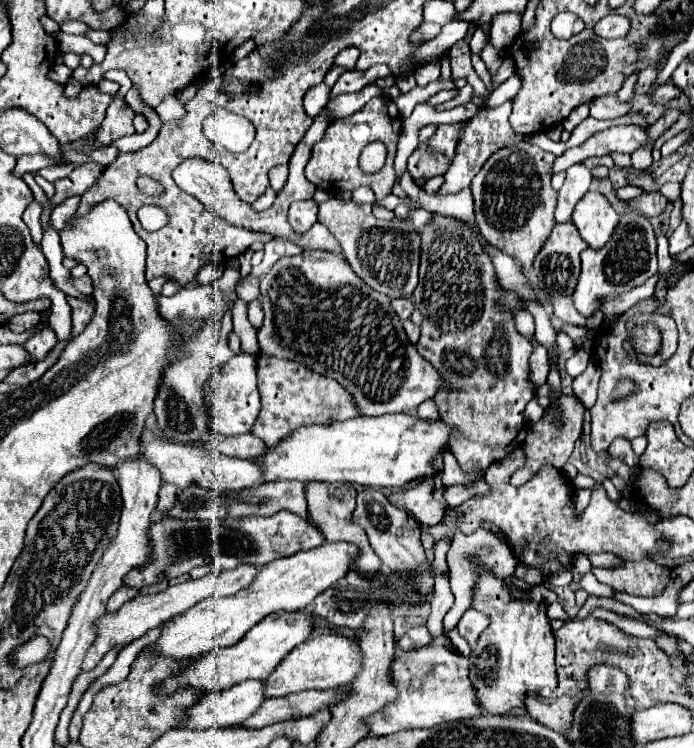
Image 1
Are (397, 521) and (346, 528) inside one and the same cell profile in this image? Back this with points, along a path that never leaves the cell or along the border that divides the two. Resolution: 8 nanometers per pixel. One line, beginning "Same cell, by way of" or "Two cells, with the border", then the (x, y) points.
Two cells, with the border (359, 488), (352, 519), (362, 528), (362, 531), (365, 531), (375, 554), (381, 559), (383, 571)

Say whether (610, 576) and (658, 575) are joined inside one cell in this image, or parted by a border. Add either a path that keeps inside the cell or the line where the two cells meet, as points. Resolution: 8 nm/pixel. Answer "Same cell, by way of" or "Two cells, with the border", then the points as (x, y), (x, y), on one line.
Same cell, by way of (656, 578)

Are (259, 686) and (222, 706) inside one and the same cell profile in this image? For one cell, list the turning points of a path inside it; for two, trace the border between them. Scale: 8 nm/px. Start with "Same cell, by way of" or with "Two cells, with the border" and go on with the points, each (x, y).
Same cell, by way of (224, 703)

